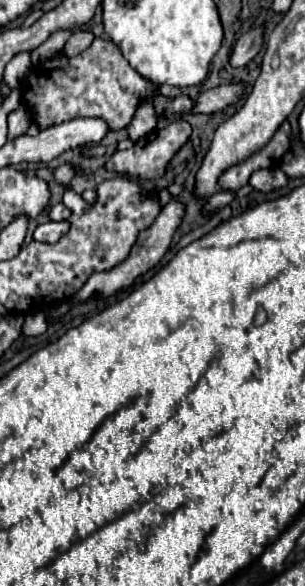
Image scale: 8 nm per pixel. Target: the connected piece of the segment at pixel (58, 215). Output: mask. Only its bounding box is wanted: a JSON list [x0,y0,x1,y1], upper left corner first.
[49,203,71,221]

